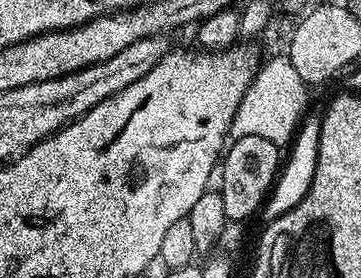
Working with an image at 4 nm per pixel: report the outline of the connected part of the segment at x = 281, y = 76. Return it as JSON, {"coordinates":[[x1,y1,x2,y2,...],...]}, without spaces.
{"coordinates":[[288,55,273,56,266,64,264,61,258,67,257,77,251,82,247,94,243,94,243,102,239,102,239,110,233,119,232,135,234,137,254,136,255,138,267,138,267,142,272,144,278,146,288,145,294,139,295,133,298,131,299,125,307,112,305,103,308,102,309,96,305,92,308,92,307,85,303,82,303,78,299,78,295,66,291,66]]}

